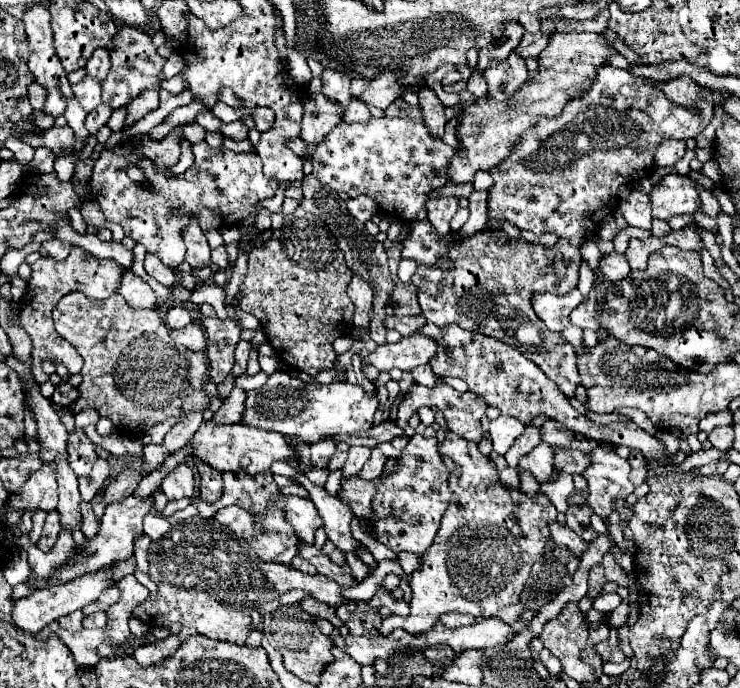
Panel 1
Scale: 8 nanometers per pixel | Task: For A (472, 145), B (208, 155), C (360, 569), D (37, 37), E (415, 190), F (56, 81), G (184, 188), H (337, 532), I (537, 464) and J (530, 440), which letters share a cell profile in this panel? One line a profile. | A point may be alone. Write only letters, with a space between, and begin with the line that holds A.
A
B G
C
D F
E
H
I
J

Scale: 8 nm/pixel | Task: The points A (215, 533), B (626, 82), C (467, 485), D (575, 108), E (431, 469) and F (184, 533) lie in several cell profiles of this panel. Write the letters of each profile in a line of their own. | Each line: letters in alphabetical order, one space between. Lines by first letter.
A F
B D
C
E

